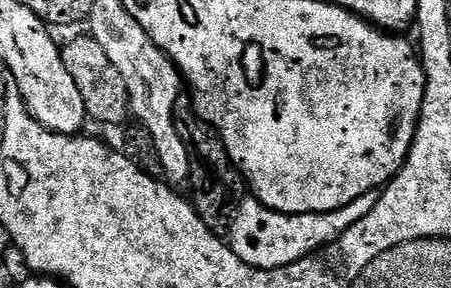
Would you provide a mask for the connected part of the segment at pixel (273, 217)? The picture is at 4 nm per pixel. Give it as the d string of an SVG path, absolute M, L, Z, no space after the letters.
M370 193L359 197L354 203L348 203L345 207L340 207L338 211L328 211L318 215L284 215L278 211L273 211L269 207L264 207L255 197L248 197L241 203L241 208L237 211L237 216L233 219L233 232L227 235L227 242L232 247L234 253L240 257L244 263L252 267L258 267L264 271L275 271L279 267L286 267L300 259L306 259L313 252L328 248L328 243L333 243L341 234L352 232L353 226L371 214L377 205L378 196Z

